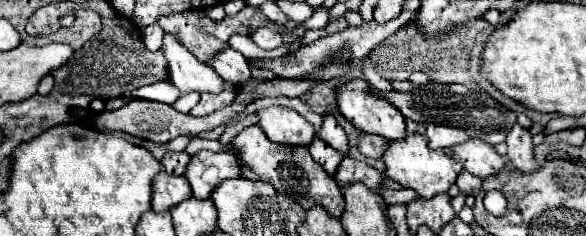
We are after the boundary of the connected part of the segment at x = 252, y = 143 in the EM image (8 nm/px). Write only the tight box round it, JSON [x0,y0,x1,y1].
[232,127,344,219]

